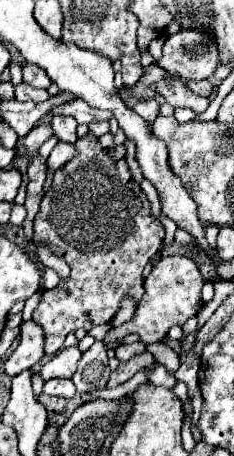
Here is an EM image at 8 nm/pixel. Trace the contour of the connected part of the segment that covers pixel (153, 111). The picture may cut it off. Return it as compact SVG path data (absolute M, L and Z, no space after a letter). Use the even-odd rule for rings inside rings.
M156 100L141 102L132 107L132 109L148 124L150 131L152 132L152 126L154 120L160 113L160 105Z

